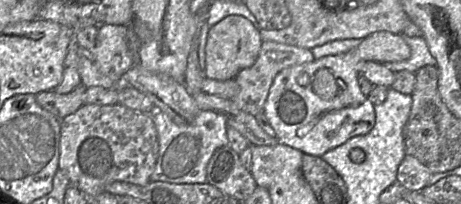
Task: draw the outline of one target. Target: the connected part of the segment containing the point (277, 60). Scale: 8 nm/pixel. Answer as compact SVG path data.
M274 41L262 42L256 62L251 67L241 70L235 77L238 91L231 100L240 110L256 116L258 113L263 111L269 90L279 72L288 67L312 61L314 61L314 56L312 51L309 49L277 43Z

